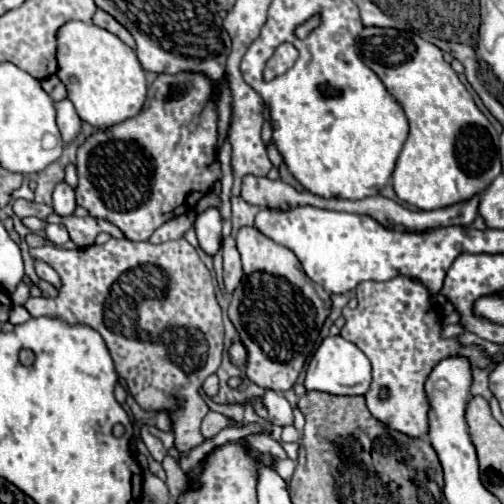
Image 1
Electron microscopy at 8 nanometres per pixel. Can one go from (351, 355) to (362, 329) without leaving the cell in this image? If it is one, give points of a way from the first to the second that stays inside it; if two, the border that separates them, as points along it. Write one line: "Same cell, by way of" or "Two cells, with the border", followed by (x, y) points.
Two cells, with the border (340, 335), (350, 341), (350, 343), (354, 343), (370, 360), (372, 382), (370, 390), (365, 396)

